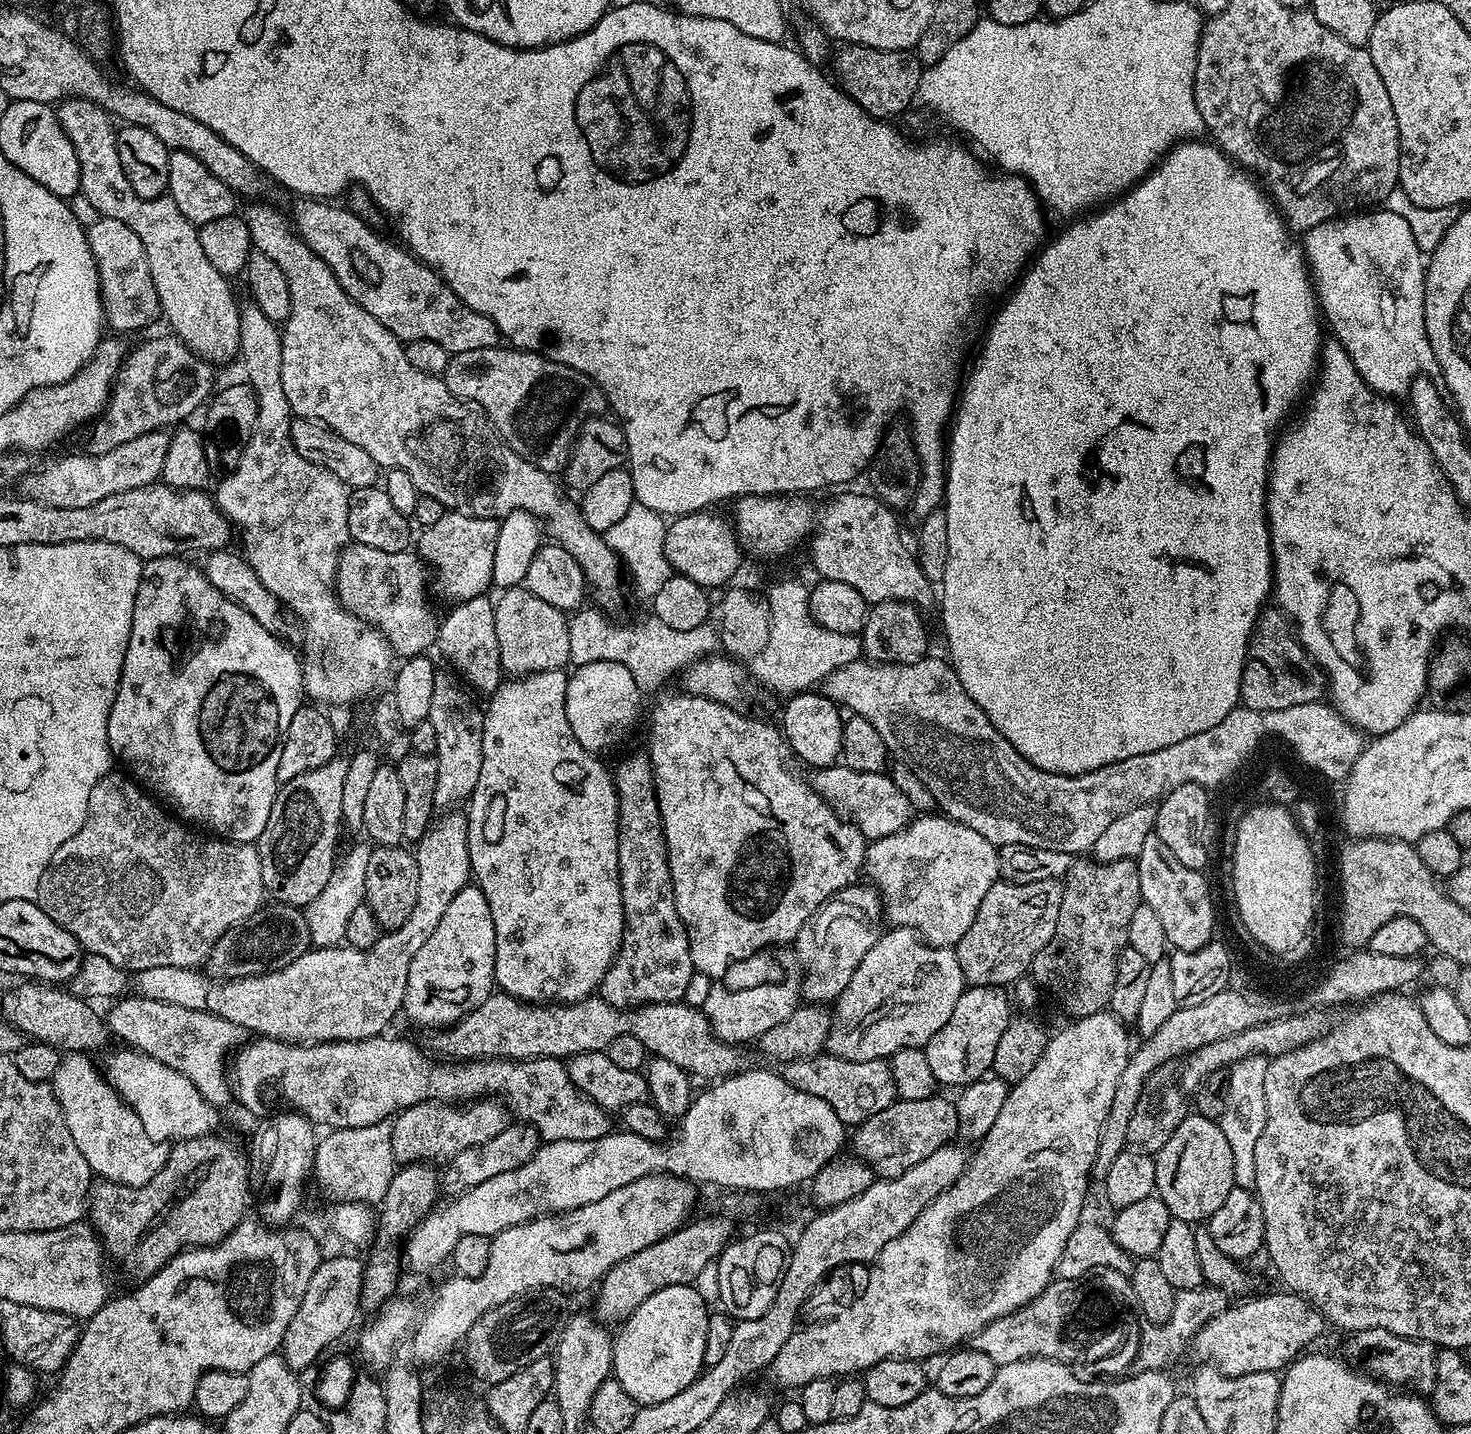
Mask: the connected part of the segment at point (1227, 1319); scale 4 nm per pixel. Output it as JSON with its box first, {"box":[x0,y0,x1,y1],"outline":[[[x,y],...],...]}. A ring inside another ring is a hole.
{"box":[1190,1290,1326,1376],"outline":[[[1279,1290],[1279,1291],[1280,1292],[1268,1292],[1268,1293],[1265,1294],[1265,1296],[1253,1295],[1251,1298],[1248,1298],[1248,1299],[1253,1298],[1253,1300],[1245,1299],[1243,1302],[1240,1302],[1240,1303],[1245,1302],[1245,1304],[1240,1304],[1240,1305],[1237,1306],[1237,1308],[1234,1308],[1234,1306],[1228,1306],[1227,1308],[1222,1310],[1222,1312],[1217,1314],[1216,1317],[1214,1317],[1214,1318],[1210,1319],[1208,1322],[1206,1322],[1206,1324],[1204,1326],[1202,1326],[1202,1328],[1200,1330],[1198,1330],[1196,1336],[1193,1336],[1193,1338],[1191,1338],[1191,1343],[1190,1343],[1191,1351],[1193,1351],[1193,1350],[1196,1351],[1196,1356],[1197,1356],[1198,1359],[1200,1359],[1200,1362],[1207,1362],[1209,1365],[1212,1365],[1212,1366],[1216,1367],[1222,1374],[1226,1374],[1227,1376],[1241,1376],[1242,1374],[1254,1374],[1255,1372],[1275,1372],[1275,1373],[1279,1373],[1281,1371],[1281,1369],[1283,1369],[1285,1366],[1291,1364],[1293,1360],[1297,1359],[1297,1357],[1299,1357],[1301,1355],[1301,1353],[1303,1353],[1305,1350],[1311,1349],[1311,1348],[1308,1348],[1308,1347],[1310,1347],[1311,1344],[1314,1343],[1315,1340],[1318,1339],[1319,1336],[1323,1334],[1324,1328],[1326,1329],[1326,1321],[1324,1319],[1324,1315],[1320,1313],[1319,1308],[1309,1304],[1308,1301],[1304,1299],[1304,1297],[1297,1296],[1296,1293],[1294,1293],[1294,1292],[1290,1292],[1290,1291],[1287,1291],[1287,1290]]]}

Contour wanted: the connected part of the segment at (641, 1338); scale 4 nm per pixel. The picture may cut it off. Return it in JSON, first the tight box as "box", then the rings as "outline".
{"box":[612,1284,710,1406],"outline":[[[690,1284],[682,1286],[666,1286],[666,1290],[658,1290],[630,1314],[630,1318],[619,1325],[612,1346],[612,1372],[614,1379],[636,1400],[637,1405],[647,1406],[666,1402],[666,1398],[674,1398],[674,1394],[682,1394],[700,1375],[705,1367],[706,1326],[710,1315],[710,1304],[698,1294],[696,1287]]]}

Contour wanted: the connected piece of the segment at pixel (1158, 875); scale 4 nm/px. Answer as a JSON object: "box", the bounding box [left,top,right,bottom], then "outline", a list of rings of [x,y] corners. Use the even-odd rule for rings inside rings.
{"box":[1135,834,1216,950],"outline":[[[1154,834],[1148,836],[1142,842],[1142,850],[1135,857],[1136,869],[1138,870],[1138,882],[1140,883],[1140,899],[1143,903],[1150,905],[1154,914],[1162,921],[1162,930],[1166,930],[1166,938],[1169,945],[1175,950],[1198,950],[1206,946],[1212,939],[1212,927],[1216,924],[1216,912],[1212,909],[1212,892],[1208,889],[1208,880],[1203,871],[1182,866],[1170,850],[1166,850],[1166,842]]]}

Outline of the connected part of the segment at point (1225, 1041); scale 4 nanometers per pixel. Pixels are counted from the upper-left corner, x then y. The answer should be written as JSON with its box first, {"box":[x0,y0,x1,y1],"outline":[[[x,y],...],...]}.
{"box":[1178,1010,1325,1094],"outline":[[[1304,1010],[1301,1013],[1301,1016],[1289,1014],[1282,1020],[1271,1020],[1265,1024],[1254,1026],[1250,1030],[1230,1034],[1218,1042],[1210,1042],[1206,1046],[1202,1046],[1196,1052],[1189,1052],[1186,1057],[1188,1065],[1185,1066],[1184,1073],[1179,1073],[1178,1076],[1180,1087],[1184,1089],[1185,1093],[1191,1094],[1196,1091],[1202,1078],[1221,1070],[1231,1069],[1232,1065],[1238,1063],[1242,1058],[1281,1056],[1287,1052],[1293,1052],[1295,1048],[1301,1048],[1303,1044],[1312,1043],[1313,1040],[1321,1036],[1322,1029],[1325,1027],[1324,1020],[1320,1017],[1323,1015],[1316,1010]]]}

